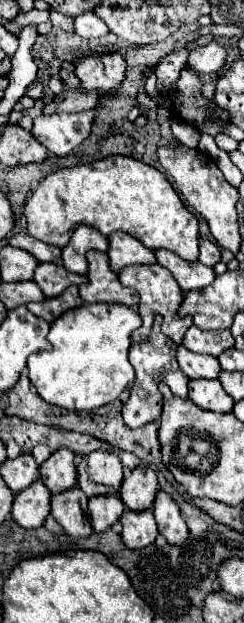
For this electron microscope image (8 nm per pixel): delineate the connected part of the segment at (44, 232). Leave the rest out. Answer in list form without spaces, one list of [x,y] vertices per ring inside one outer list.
[[[111,155],[93,163],[65,167],[55,173],[49,173],[39,187],[31,193],[31,197],[25,203],[25,217],[27,217],[27,233],[43,243],[51,243],[57,247],[65,247],[71,233],[77,225],[89,225],[99,229],[105,237],[113,231],[125,231],[139,239],[149,249],[167,249],[175,255],[179,255],[185,261],[197,261],[199,251],[199,223],[197,219],[185,209],[179,195],[171,187],[171,183],[165,179],[163,173],[159,173],[155,167],[141,163],[137,159],[125,157],[125,155]]]

